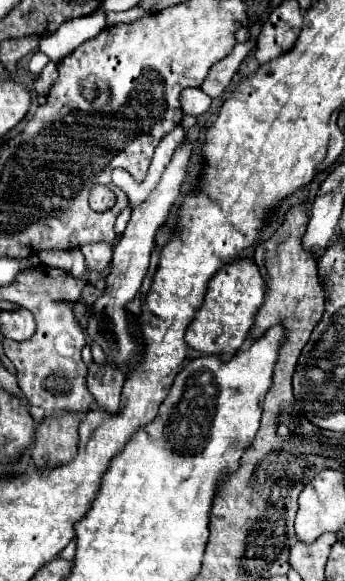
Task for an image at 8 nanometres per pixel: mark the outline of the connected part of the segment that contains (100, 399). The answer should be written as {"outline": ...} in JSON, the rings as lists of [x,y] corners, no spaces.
{"outline":[[[92,363],[88,367],[88,391],[94,395],[96,403],[114,415],[114,411],[120,411],[120,393],[124,385],[124,375],[110,365],[96,365]]]}

